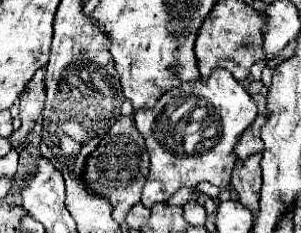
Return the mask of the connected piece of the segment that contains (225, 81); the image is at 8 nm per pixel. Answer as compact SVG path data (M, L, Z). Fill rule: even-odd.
M215 70L215 74L211 74L211 78L197 80L197 82L185 82L183 86L183 94L185 98L193 98L195 106L205 106L205 108L213 108L213 112L219 118L219 130L189 130L189 134L185 134L181 120L169 120L169 112L167 114L155 114L153 110L141 110L135 114L135 124L137 130L143 134L145 144L147 144L147 152L151 156L151 170L143 188L143 196L141 202L151 208L157 202L167 202L179 188L195 188L201 182L209 182L217 188L225 188L229 186L231 180L231 172L233 166L237 162L235 158L235 142L239 140L239 134L243 134L243 130L247 126L251 126L251 122L257 116L257 106L251 100L251 96L247 94L247 90L235 82L235 78L231 78L231 74L227 74L227 70ZM167 138L173 138L175 146L171 146L167 142Z

